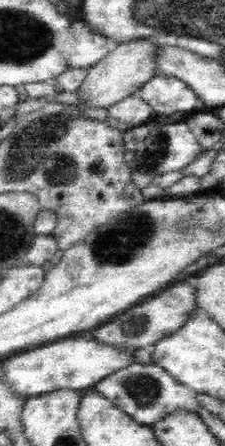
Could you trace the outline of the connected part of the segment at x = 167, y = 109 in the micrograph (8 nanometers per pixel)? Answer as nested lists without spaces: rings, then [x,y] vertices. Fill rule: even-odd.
[[[158,74],[142,84],[141,94],[155,114],[162,117],[175,111],[193,114],[191,110],[207,108],[203,97],[189,83],[167,74]]]

